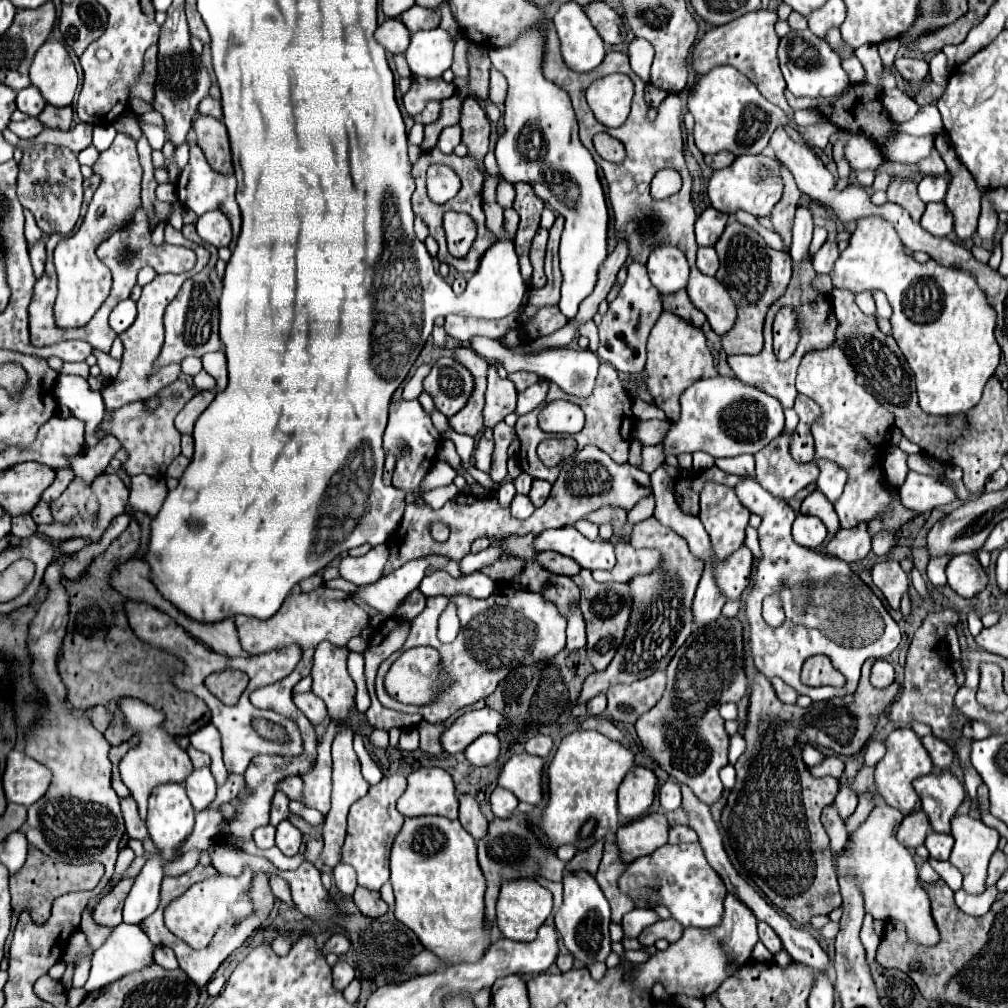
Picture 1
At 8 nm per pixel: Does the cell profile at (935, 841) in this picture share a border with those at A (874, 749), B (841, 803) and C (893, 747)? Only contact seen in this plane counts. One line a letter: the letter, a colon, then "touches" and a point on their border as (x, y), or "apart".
A: apart
B: apart
C: apart

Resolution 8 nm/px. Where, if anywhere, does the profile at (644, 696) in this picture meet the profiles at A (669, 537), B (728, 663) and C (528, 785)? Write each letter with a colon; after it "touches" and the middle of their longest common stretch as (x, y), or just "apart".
A: touches (635, 680)
B: touches (656, 702)
C: apart

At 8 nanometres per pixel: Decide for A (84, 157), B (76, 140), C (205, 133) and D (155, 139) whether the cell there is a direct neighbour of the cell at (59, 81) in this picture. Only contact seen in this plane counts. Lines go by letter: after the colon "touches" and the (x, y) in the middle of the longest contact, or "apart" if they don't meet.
A: apart
B: apart
C: apart
D: apart

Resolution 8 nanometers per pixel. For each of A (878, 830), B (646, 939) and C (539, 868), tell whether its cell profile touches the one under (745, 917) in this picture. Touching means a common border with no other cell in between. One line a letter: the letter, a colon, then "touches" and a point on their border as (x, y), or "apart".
A: apart
B: touches (678, 938)
C: apart

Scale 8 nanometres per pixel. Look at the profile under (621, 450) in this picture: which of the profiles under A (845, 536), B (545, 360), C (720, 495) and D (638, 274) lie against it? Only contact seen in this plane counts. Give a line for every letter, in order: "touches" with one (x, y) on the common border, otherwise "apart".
A: apart
B: touches (574, 394)
C: apart
D: touches (610, 364)

